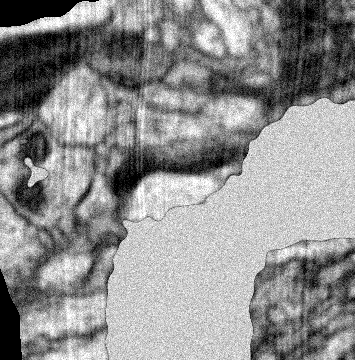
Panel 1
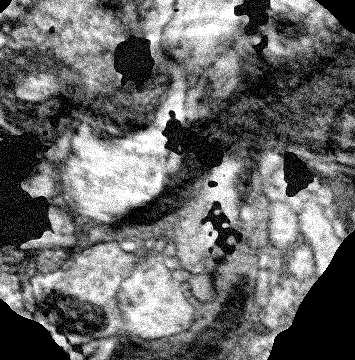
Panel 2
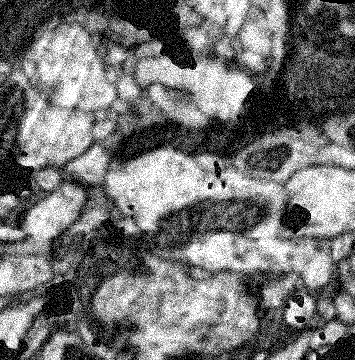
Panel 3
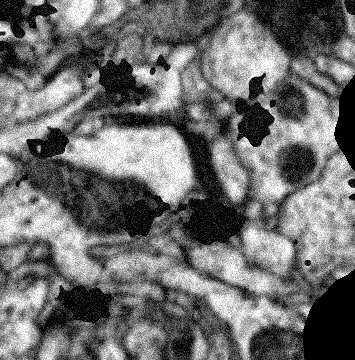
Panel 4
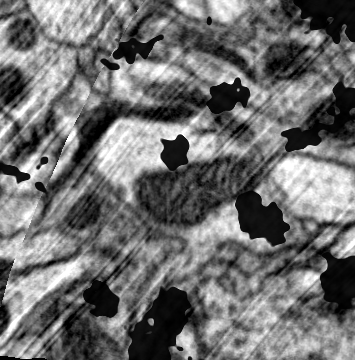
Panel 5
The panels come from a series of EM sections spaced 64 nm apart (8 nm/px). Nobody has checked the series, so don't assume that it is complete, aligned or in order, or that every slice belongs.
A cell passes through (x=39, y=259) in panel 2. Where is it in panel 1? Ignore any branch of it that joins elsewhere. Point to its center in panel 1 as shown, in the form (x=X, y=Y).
(x=68, y=228)

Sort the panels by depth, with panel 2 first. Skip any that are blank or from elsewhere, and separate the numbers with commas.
2, 3, 1, 5, 4

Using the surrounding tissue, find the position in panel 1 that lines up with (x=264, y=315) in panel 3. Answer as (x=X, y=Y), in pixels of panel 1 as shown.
(x=321, y=296)

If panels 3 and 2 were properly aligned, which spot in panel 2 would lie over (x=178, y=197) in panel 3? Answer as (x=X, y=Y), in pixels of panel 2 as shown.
(x=131, y=146)

